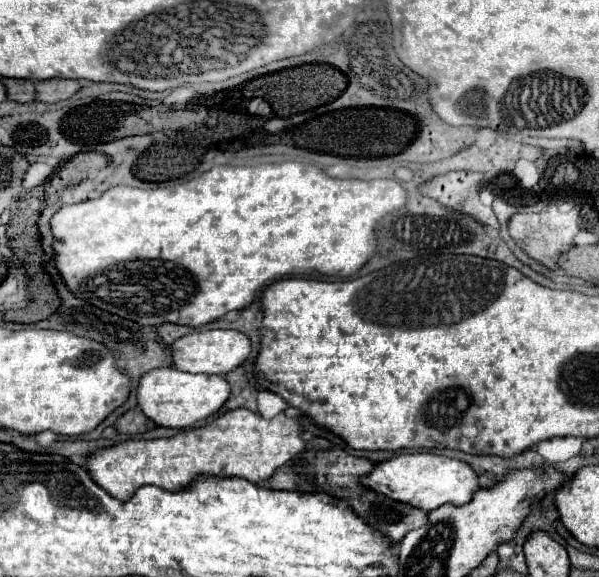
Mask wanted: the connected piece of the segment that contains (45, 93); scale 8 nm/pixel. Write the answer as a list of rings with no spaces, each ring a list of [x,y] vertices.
[[[47,79],[47,81],[37,81],[35,91],[37,91],[35,93],[37,101],[57,103],[75,95],[79,91],[79,83],[71,79]]]

